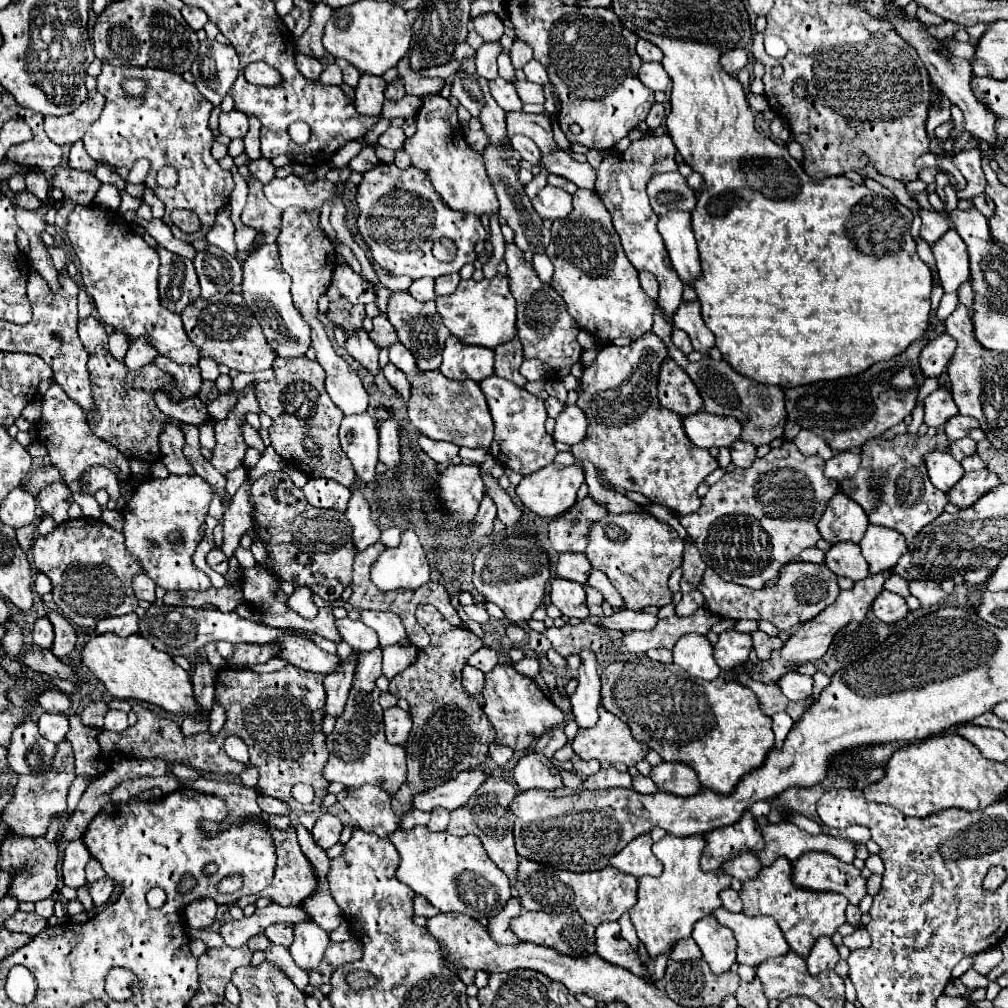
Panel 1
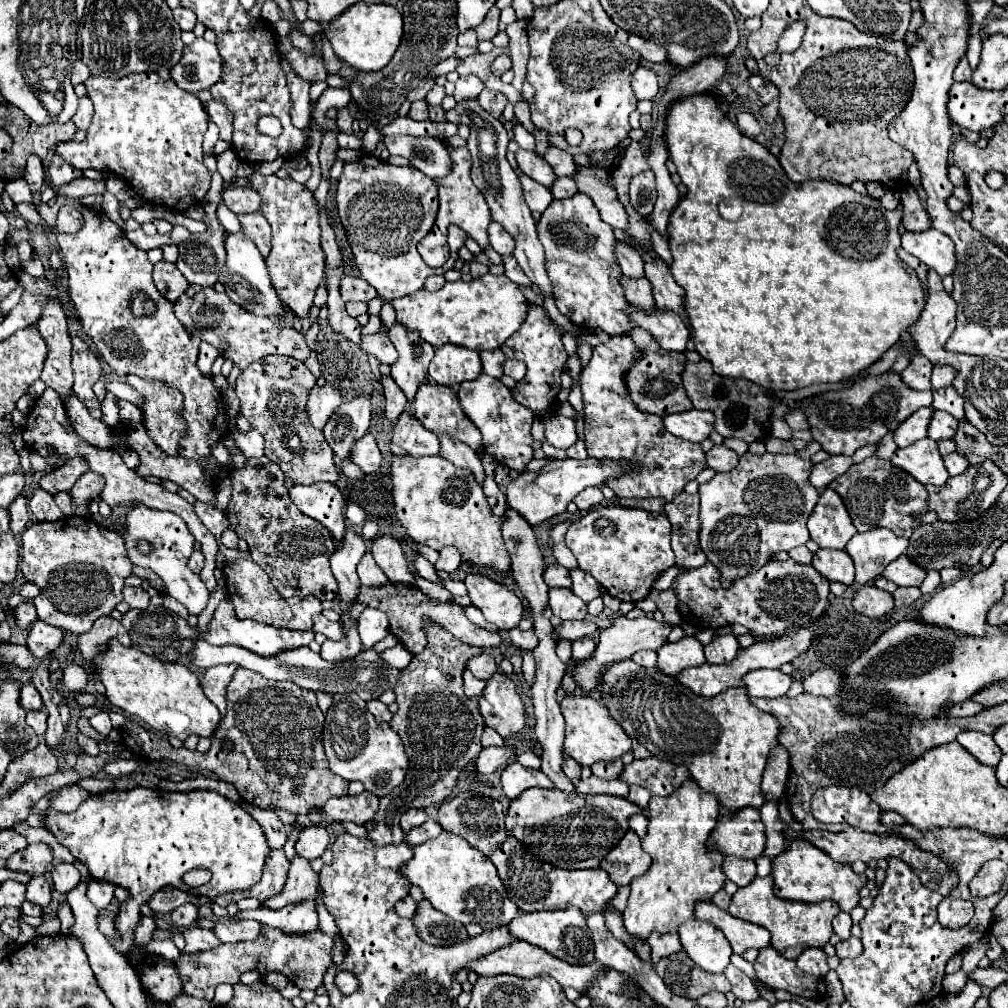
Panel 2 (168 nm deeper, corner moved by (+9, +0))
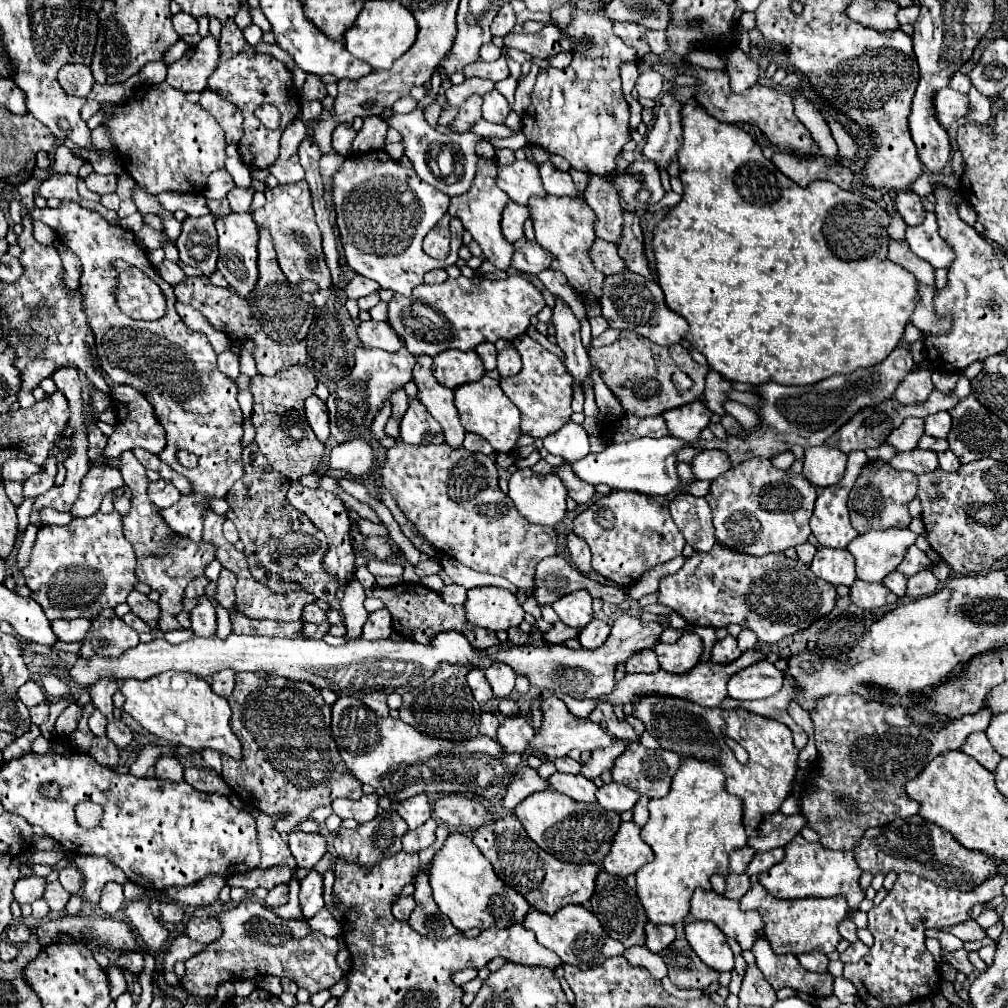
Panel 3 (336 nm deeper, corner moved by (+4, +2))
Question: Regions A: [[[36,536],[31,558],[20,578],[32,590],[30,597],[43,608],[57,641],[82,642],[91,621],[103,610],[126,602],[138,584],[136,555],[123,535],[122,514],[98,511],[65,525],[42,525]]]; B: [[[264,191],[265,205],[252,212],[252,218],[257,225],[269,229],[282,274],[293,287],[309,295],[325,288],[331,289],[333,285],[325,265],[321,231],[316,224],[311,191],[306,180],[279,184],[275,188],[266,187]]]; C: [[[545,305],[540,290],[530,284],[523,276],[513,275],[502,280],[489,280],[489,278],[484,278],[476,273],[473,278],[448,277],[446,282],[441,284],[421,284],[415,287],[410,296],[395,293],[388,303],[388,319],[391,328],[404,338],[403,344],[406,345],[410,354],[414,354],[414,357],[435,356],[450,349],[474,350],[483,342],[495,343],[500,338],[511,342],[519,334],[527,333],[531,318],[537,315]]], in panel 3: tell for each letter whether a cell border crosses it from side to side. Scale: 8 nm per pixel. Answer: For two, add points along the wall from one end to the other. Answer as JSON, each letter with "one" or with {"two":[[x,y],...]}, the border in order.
{"A":{"two":[[50,621],[55,618],[77,617],[86,617],[90,621]]},"B":"one","C":"one"}

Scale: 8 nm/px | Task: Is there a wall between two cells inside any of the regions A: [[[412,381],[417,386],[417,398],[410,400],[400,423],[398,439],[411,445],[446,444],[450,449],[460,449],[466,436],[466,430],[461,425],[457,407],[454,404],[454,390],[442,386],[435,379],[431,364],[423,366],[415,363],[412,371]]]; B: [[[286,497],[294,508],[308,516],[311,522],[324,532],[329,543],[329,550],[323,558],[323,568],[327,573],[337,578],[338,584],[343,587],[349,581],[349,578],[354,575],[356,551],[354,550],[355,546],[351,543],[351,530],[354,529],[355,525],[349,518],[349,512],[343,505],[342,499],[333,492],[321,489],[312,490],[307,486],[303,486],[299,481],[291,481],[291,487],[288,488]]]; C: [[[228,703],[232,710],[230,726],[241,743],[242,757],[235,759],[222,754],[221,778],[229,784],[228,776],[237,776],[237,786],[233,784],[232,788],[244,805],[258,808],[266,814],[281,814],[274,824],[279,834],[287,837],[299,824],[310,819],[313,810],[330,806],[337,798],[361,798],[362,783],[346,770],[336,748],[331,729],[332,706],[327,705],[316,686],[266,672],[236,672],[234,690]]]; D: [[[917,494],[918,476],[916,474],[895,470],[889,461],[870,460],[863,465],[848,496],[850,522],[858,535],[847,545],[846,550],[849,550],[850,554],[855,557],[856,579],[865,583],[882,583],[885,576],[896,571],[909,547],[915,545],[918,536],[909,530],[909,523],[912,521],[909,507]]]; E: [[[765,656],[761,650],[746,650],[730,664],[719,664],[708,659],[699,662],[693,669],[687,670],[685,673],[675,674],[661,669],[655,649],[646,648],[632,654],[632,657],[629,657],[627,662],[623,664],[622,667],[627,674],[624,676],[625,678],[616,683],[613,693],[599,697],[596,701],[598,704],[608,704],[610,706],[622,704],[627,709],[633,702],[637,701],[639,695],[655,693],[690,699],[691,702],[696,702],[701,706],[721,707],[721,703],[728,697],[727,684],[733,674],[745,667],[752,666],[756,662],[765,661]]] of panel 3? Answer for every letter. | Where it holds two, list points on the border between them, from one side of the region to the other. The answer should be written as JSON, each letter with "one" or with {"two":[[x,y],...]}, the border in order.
{"A":{"two":[[416,400],[424,406],[440,426],[444,443]]},"B":"one","C":"one","D":{"two":[[908,529],[902,527],[872,529],[858,535]]},"E":{"two":[[660,669],[651,672],[627,673]]}}

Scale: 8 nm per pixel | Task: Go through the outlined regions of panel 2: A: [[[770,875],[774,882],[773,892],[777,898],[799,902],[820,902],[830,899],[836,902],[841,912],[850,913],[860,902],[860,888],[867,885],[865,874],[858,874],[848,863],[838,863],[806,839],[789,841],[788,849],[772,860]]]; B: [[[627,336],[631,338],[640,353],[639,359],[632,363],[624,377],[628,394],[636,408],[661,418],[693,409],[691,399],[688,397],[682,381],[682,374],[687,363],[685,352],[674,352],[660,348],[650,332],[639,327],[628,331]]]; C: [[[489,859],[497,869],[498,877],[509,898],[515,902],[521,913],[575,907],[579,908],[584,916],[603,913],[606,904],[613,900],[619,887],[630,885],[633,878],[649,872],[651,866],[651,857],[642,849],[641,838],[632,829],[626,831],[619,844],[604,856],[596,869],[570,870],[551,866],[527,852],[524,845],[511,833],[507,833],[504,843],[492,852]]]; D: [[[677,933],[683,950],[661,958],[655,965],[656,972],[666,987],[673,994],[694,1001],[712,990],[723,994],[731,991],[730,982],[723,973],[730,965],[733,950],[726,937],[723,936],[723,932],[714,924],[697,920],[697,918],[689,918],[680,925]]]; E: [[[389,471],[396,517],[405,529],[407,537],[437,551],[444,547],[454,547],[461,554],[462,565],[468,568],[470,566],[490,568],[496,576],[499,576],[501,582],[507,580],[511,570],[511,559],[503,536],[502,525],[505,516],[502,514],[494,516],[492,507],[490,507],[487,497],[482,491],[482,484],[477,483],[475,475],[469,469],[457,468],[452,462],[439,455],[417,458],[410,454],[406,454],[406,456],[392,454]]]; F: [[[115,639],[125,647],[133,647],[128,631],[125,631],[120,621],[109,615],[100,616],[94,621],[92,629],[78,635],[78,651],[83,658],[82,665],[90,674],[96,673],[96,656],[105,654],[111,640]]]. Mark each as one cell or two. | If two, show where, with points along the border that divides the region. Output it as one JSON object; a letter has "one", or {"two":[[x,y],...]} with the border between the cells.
{"A":"one","B":"one","C":{"two":[[599,867],[608,876],[619,886]]},"D":{"two":[[683,948],[685,953],[704,970],[722,973]]},"E":"one","F":"one"}

